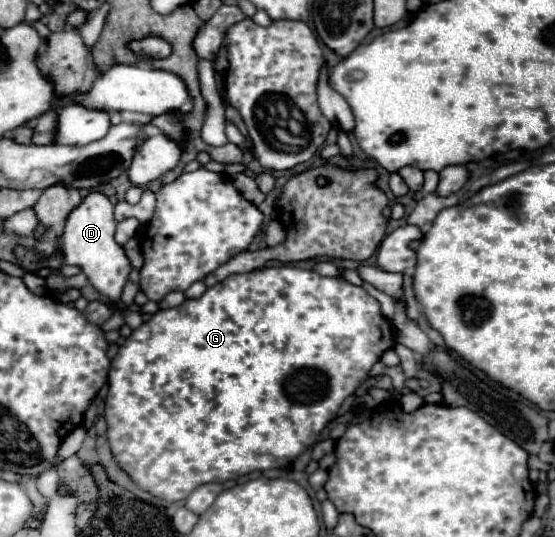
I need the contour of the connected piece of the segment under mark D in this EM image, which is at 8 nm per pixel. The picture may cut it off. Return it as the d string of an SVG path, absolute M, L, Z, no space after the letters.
M92 192L84 198L84 202L72 210L72 218L68 218L68 226L64 226L63 234L60 237L60 246L64 258L68 258L68 264L78 266L88 282L108 298L108 302L118 304L122 290L128 282L128 276L132 272L132 264L120 244L114 240L116 220L114 220L114 206L110 200L100 194Z

